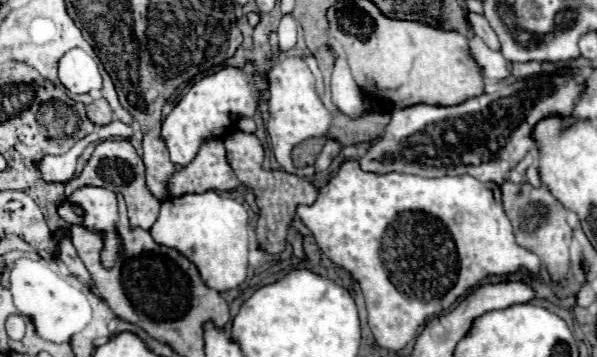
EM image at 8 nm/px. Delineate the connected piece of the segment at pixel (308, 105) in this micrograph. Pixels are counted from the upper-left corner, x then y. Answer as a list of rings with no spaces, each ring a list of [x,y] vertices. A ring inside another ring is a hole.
[[[290,59],[290,63],[278,63],[268,69],[268,91],[270,91],[270,117],[266,121],[266,131],[270,133],[270,141],[276,153],[276,161],[286,173],[294,173],[298,177],[310,177],[318,171],[328,169],[330,165],[320,165],[322,161],[318,159],[316,165],[310,167],[294,167],[290,159],[290,151],[296,143],[310,139],[310,137],[322,137],[330,123],[332,123],[332,113],[324,107],[316,93],[316,81],[314,75],[310,73],[308,65],[302,59]]]

